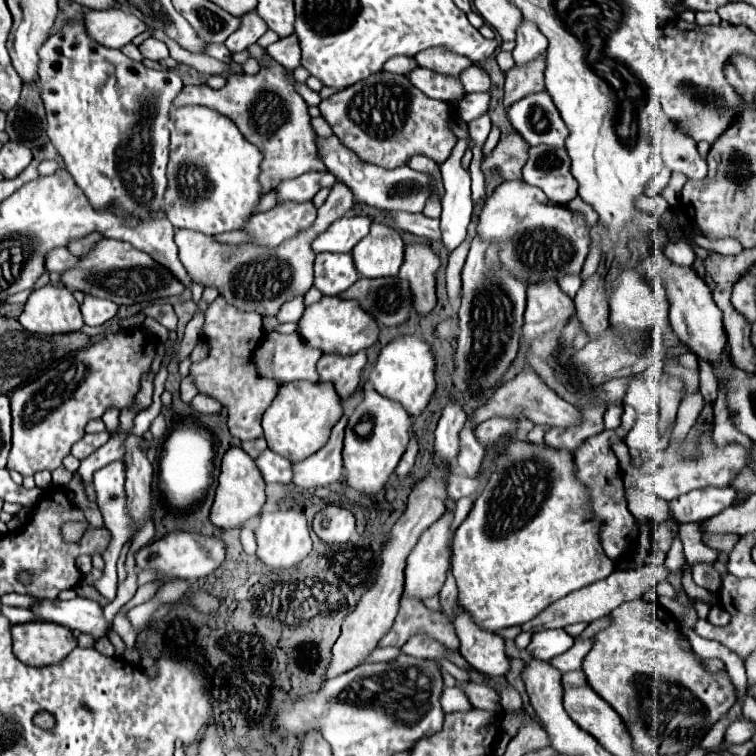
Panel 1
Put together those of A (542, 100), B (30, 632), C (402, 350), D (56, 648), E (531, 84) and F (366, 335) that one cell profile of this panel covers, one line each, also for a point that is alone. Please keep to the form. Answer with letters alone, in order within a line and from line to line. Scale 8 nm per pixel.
A
B D
C
E
F

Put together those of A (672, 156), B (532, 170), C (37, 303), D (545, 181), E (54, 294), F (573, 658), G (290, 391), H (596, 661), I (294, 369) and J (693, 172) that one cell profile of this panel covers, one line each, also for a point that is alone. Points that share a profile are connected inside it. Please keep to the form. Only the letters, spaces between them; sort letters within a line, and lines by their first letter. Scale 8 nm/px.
A J
B D
C E
F
G
H
I

